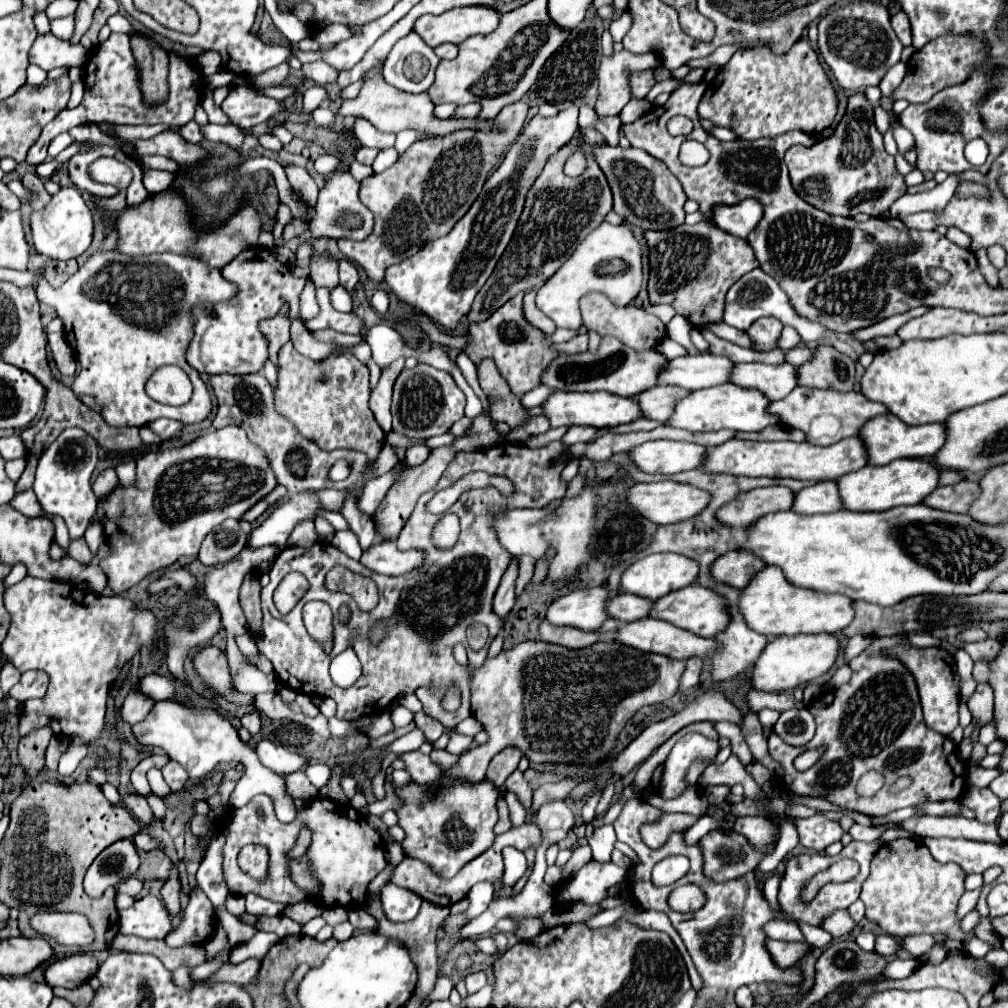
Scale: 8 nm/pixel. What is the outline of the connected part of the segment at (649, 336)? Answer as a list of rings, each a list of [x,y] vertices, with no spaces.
[[[586,293],[582,299],[580,299],[580,311],[582,311],[582,319],[584,319],[584,325],[588,329],[594,329],[598,331],[602,337],[604,335],[612,335],[612,337],[618,337],[624,341],[624,345],[628,347],[636,347],[638,351],[648,347],[648,349],[654,349],[660,341],[664,341],[666,337],[666,325],[656,317],[656,315],[650,315],[646,313],[644,309],[636,307],[636,305],[626,305],[626,307],[618,307],[614,305],[606,295],[602,293]]]

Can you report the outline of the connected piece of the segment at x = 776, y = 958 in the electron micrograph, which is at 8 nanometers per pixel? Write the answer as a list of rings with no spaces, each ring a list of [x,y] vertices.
[[[766,939],[766,949],[778,969],[792,967],[800,957],[804,957],[810,949],[808,943],[786,943],[776,939]]]

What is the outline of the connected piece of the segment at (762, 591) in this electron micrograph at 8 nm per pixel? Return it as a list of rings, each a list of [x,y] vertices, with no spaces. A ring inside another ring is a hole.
[[[764,567],[754,575],[754,579],[740,593],[738,611],[752,631],[766,637],[834,633],[842,631],[854,619],[852,599],[844,599],[844,595],[820,595],[820,591],[804,591],[802,587],[792,587],[792,583],[780,575],[778,567]]]

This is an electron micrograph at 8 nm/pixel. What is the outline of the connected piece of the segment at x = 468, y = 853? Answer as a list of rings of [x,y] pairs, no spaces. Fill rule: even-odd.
[[[434,749],[430,759],[442,767],[440,779],[430,785],[410,783],[394,789],[400,799],[400,807],[394,811],[398,815],[398,825],[406,833],[406,839],[402,841],[406,855],[426,863],[440,877],[454,877],[464,863],[482,855],[494,843],[494,825],[498,821],[496,785],[488,779],[468,783],[464,779],[448,777],[448,771],[458,763],[458,755],[448,751]],[[428,791],[432,791],[432,795],[428,795]]]

